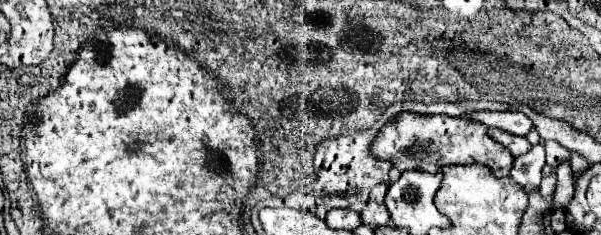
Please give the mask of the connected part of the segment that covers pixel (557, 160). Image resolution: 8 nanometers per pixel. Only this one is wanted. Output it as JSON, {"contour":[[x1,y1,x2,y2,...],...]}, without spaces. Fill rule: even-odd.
{"contour":[[546,141,544,147,546,147,546,163,552,167,558,167,564,159,570,159,570,151,564,149,560,143]]}

